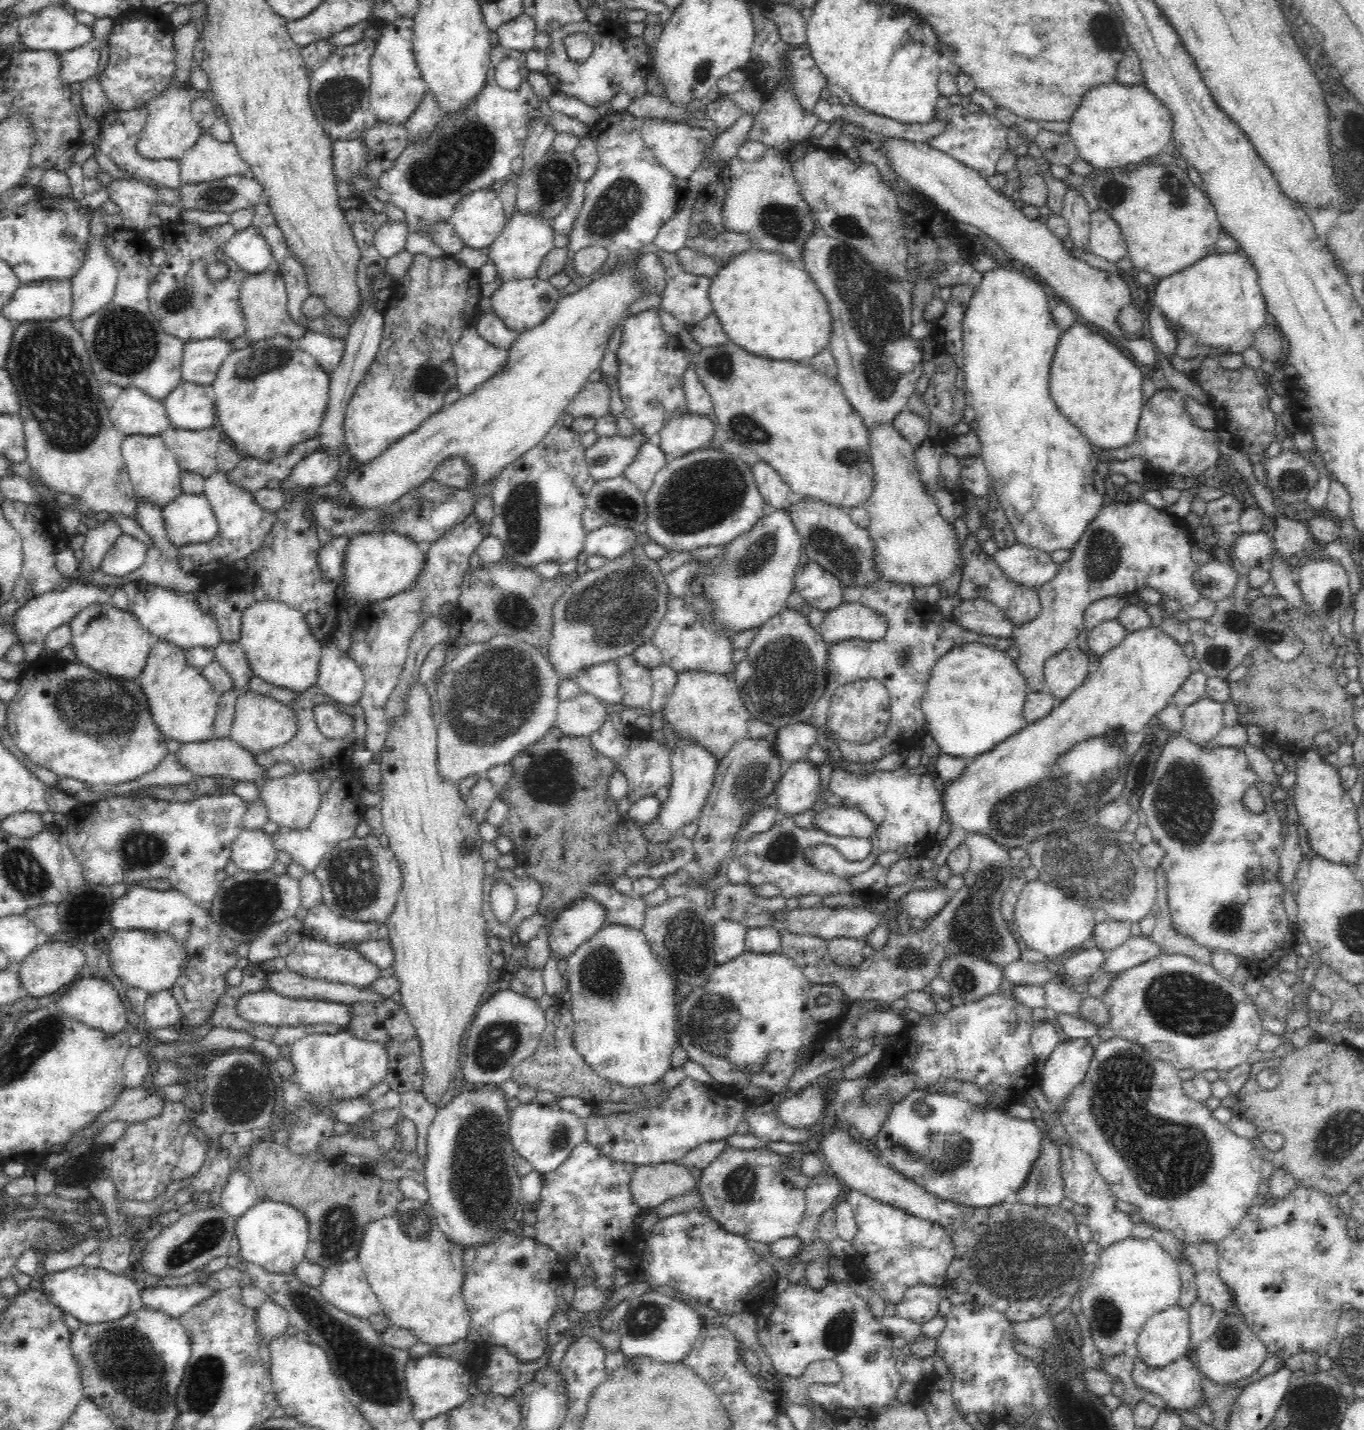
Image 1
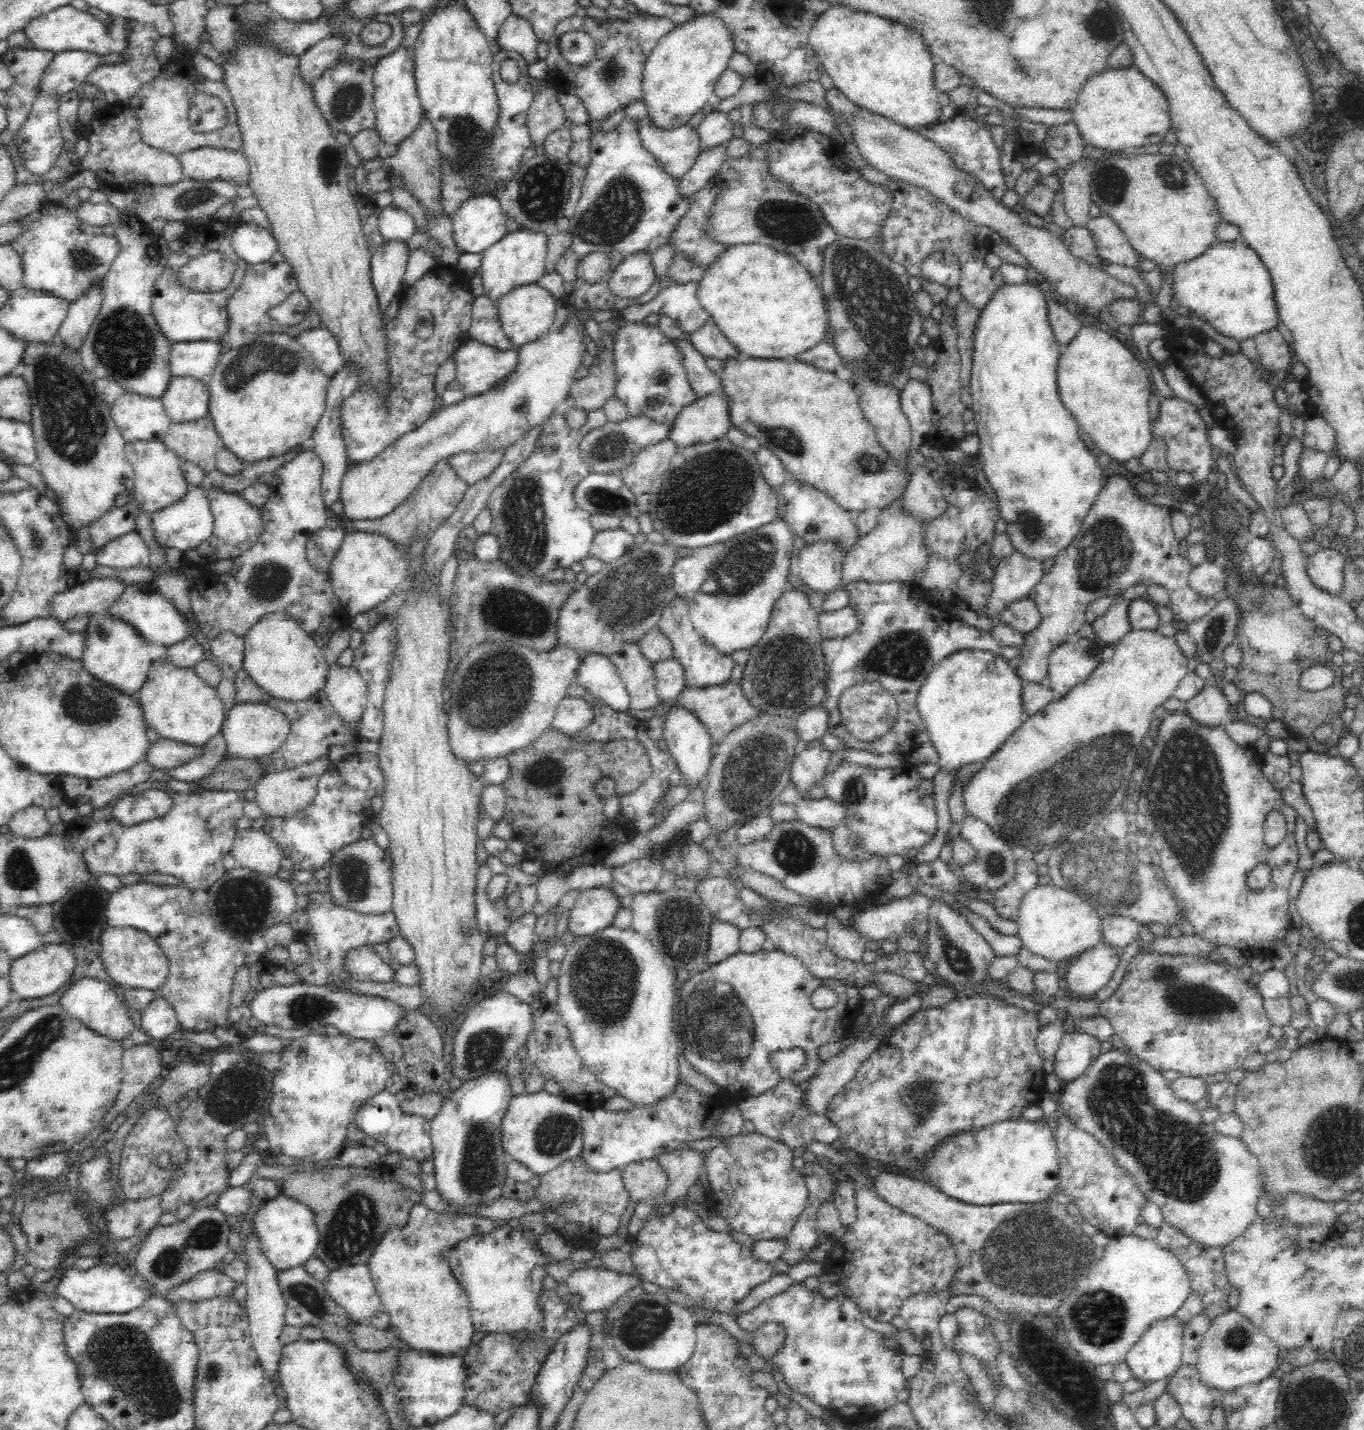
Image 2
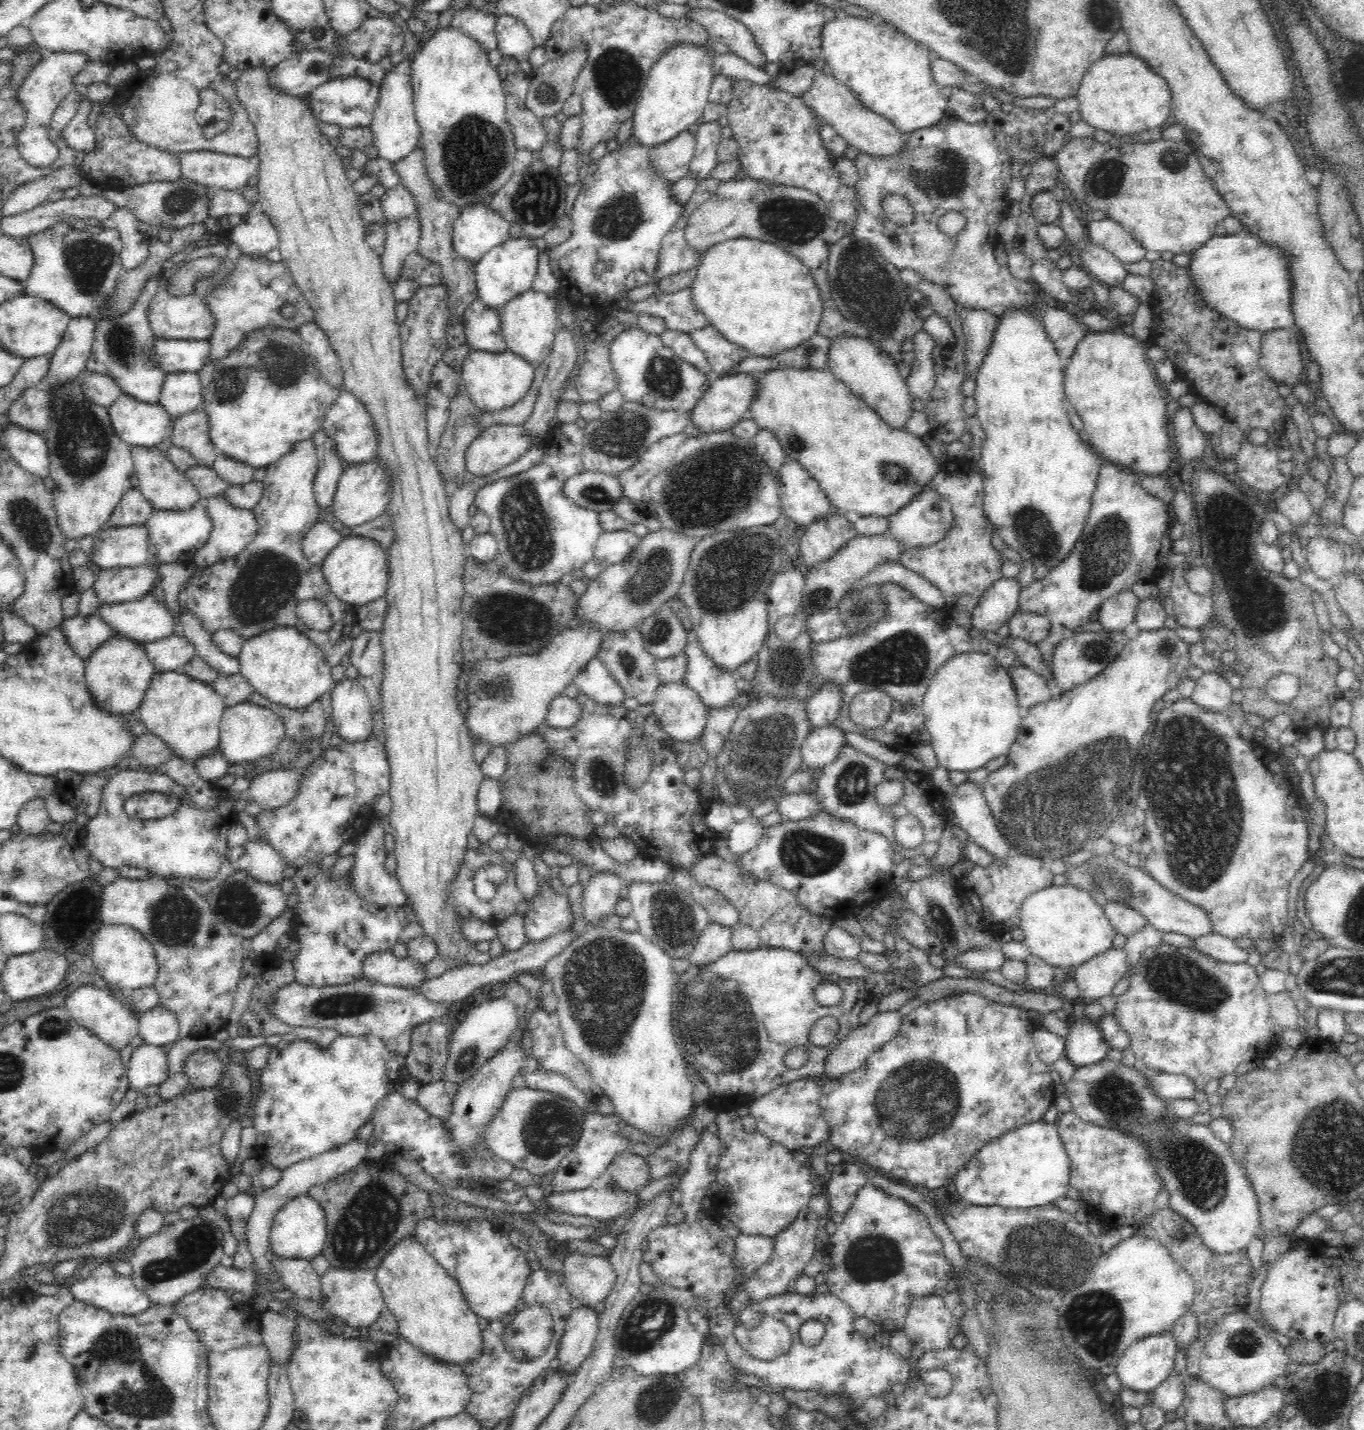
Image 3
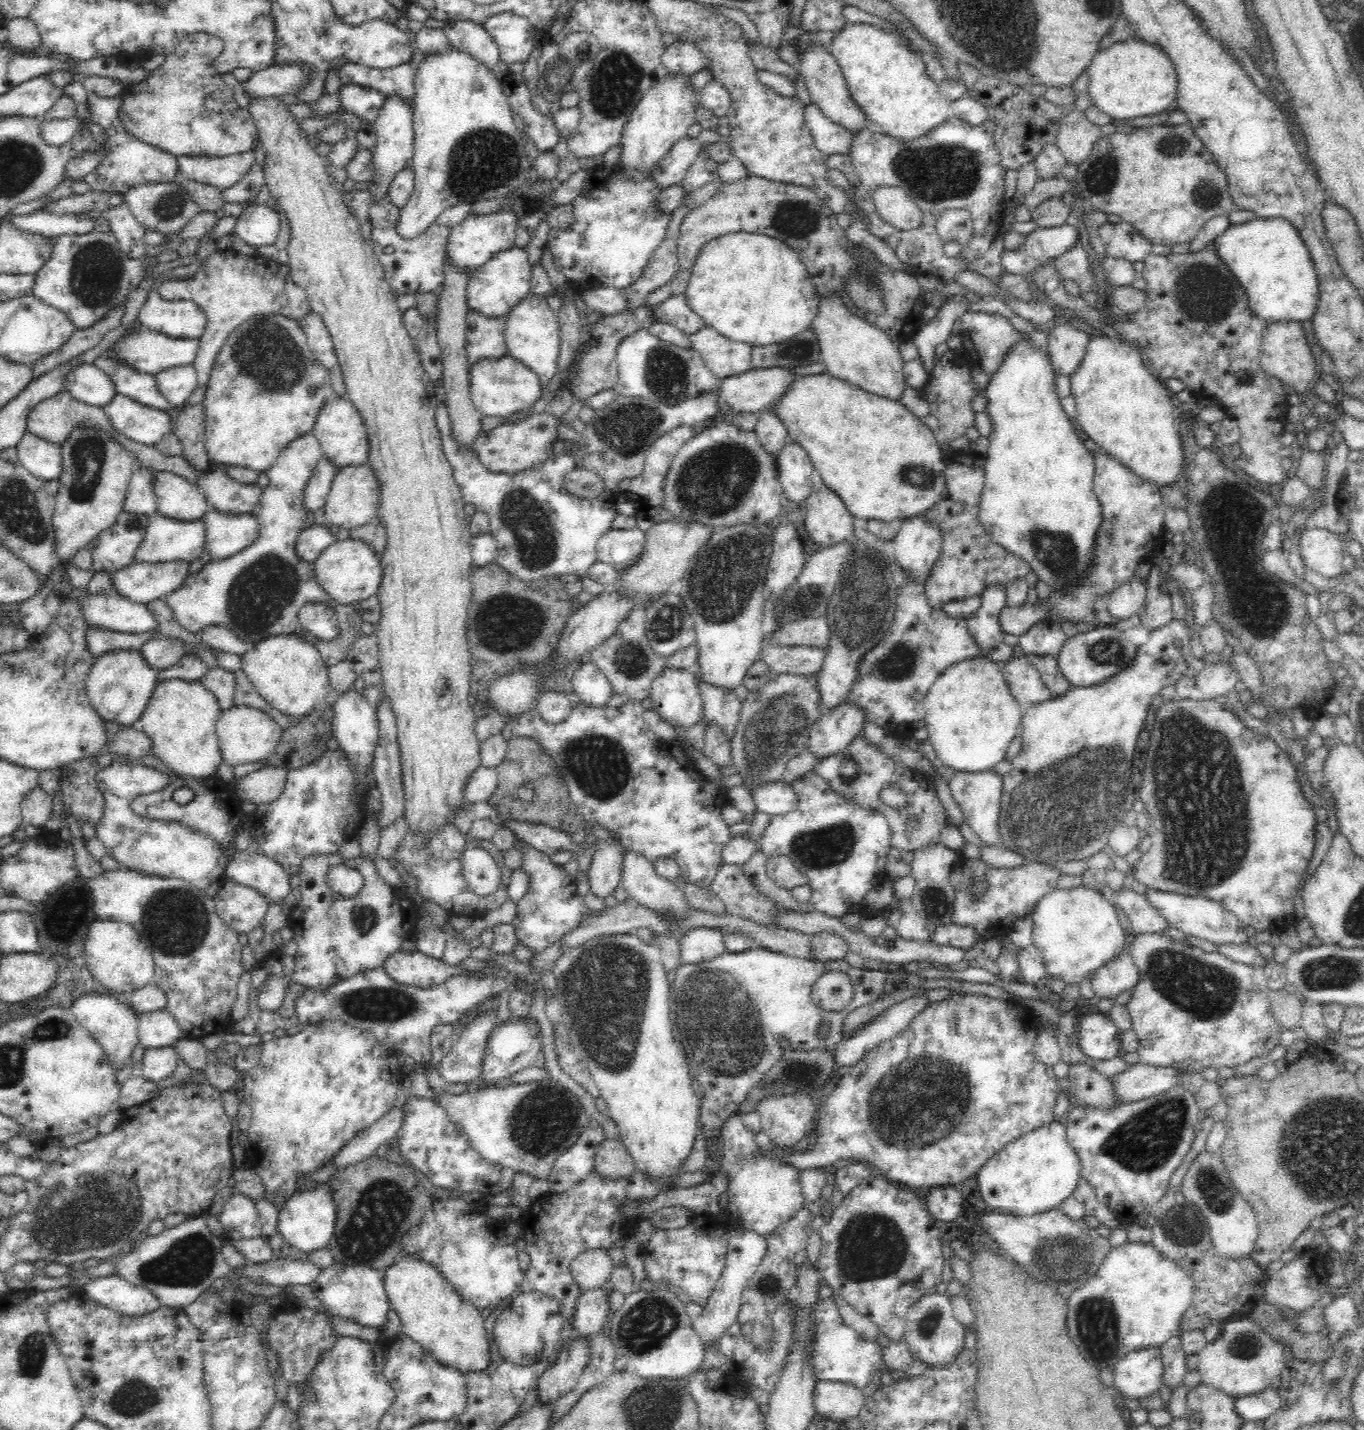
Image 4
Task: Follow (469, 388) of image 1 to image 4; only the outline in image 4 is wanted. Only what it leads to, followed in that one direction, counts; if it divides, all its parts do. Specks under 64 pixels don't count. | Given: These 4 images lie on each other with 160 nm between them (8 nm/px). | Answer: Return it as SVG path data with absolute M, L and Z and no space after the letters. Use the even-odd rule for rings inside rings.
M508 354L500 359L482 360L470 367L469 375L471 402L484 417L510 418L512 414L530 410L545 394L539 376Z

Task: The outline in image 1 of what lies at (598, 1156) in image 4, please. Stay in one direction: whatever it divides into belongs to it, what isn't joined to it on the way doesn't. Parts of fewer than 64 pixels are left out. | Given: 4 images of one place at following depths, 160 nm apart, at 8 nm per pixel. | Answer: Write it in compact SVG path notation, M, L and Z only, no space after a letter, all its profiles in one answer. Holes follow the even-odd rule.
M675 1161L635 1165L629 1180L634 1202L647 1211L696 1186L689 1169Z

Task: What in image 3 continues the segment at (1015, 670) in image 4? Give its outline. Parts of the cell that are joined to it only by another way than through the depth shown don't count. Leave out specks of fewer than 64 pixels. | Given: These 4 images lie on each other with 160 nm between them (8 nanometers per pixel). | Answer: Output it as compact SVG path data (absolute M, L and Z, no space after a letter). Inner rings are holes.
M1017 663L1006 668L1016 693L1019 713L1026 716L1028 711L1035 705L1051 698L1051 690L1047 685L1047 679Z

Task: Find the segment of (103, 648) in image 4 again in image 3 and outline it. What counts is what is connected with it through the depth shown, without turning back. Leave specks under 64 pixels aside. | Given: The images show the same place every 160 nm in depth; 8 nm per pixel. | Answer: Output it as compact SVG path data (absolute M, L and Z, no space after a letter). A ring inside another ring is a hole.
M98 614L74 616L60 625L76 655L85 660L100 648L102 642L118 633Z

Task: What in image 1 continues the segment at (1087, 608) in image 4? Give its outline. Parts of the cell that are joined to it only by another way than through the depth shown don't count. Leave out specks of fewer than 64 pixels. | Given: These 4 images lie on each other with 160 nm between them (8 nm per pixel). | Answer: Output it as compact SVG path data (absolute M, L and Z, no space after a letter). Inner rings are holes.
M1112 500L1105 503L1087 524L1080 538L1072 545L1068 560L1058 565L1056 574L1045 582L1037 591L1041 609L1036 618L1013 628L1012 639L1017 642L1014 661L1026 679L1028 691L1047 690L1044 666L1048 657L1066 649L1068 643L1078 637L1085 629L1083 612L1088 604L1116 596L1116 594L1132 593L1143 587L1152 587L1161 595L1166 594L1168 599L1174 600L1180 610L1190 619L1209 618L1216 612L1215 603L1204 598L1192 582L1193 572L1198 568L1190 556L1190 547L1194 539L1185 529L1186 523L1166 510L1158 510L1146 501L1132 501L1124 503L1123 500Z

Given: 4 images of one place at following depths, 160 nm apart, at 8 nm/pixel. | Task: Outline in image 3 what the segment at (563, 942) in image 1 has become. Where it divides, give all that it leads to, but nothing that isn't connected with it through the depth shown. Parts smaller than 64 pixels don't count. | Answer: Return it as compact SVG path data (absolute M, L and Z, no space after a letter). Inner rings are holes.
M614 872L594 873L588 884L584 886L580 899L584 918L592 921L605 917L621 898L619 890L623 886L621 877Z

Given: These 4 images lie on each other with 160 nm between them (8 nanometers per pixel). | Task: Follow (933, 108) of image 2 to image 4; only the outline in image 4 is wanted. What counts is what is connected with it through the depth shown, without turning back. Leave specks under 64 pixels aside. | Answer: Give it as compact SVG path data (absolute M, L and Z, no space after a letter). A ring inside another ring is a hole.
M849 23L842 28L841 31L833 36L829 51L838 59L842 74L844 75L847 89L853 103L856 104L863 114L869 119L869 124L880 132L884 132L886 135L899 140L900 142L910 142L910 140L916 140L920 136L928 135L928 132L932 132L933 129L940 127L952 113L951 101L946 98L940 90L939 83L934 82L925 72L925 63L923 62L924 56L919 50L916 50L909 45L902 36L894 32L887 32L880 27L868 23Z

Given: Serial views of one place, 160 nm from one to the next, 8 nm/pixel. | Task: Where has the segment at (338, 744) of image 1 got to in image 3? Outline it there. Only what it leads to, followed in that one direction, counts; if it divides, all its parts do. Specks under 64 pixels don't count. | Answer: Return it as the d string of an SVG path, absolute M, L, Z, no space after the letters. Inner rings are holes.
M256 690L249 692L247 701L275 712L285 724L285 735L294 737L294 739L322 736L326 722L332 719L330 692L326 692L316 702L312 702L310 706L300 710L290 710L274 704Z

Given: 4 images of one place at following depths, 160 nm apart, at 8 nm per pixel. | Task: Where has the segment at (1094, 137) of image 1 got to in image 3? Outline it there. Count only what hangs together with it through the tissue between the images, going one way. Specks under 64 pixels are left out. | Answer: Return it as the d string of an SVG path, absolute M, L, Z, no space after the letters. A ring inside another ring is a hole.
M1130 51L1105 54L1095 60L1084 73L1076 97L1082 120L1113 135L1135 136L1150 129L1162 130L1171 122L1172 91L1168 81L1148 61Z

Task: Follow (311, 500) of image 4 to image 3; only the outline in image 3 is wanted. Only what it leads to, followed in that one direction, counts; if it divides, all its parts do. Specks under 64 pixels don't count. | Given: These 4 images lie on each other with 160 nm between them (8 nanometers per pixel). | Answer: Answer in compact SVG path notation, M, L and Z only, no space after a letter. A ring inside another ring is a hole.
M320 430L312 437L317 448L318 466L313 480L313 495L320 508L330 506L345 465L334 453L333 442Z

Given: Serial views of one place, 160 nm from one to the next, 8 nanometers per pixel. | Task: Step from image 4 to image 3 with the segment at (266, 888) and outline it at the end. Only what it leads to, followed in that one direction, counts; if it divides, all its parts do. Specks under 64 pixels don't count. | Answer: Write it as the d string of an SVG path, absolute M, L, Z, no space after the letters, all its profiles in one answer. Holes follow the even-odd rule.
M258 839L254 842L248 840L244 848L245 852L236 863L239 871L256 882L280 887L286 867L278 852Z

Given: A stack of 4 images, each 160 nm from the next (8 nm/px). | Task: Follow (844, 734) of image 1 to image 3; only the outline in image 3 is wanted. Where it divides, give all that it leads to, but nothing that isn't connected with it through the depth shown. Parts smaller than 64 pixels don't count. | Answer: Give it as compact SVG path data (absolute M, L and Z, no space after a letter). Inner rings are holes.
M884 691L860 692L850 704L850 717L866 728L879 727L885 723L891 708L891 698Z

